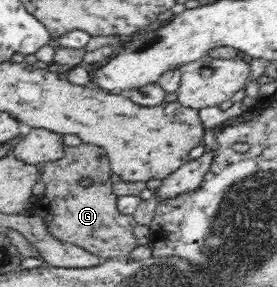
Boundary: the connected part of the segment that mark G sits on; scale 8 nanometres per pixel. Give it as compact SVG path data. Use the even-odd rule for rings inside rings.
M82 142L76 147L65 146L63 156L60 159L48 162L42 166L40 181L46 189L32 205L31 213L40 215L52 238L68 244L76 245L103 261L112 258L127 258L139 246L134 237L134 228L137 226L134 217L130 214L120 213L116 207L118 197L112 193L112 168L105 149L94 144ZM81 178L90 178L90 186L80 185Z

